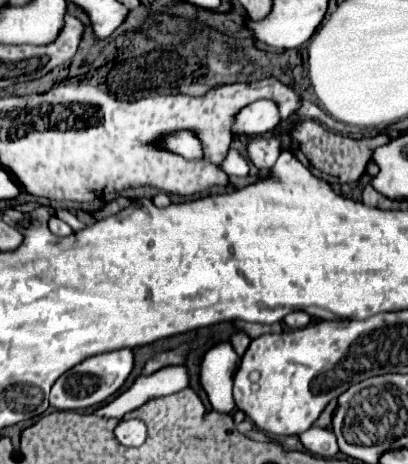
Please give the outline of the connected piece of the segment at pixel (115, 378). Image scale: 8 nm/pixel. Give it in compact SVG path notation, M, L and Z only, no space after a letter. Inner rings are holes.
M130 348L112 350L86 358L84 362L76 364L54 382L50 392L50 406L56 410L82 410L82 408L86 410L90 406L98 406L126 384L132 370L134 370L134 352Z

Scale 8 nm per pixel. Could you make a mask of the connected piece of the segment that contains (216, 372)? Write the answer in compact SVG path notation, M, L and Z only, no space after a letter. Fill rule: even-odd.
M230 342L214 344L200 362L200 384L218 412L232 412L236 406L232 390L238 362L240 356Z

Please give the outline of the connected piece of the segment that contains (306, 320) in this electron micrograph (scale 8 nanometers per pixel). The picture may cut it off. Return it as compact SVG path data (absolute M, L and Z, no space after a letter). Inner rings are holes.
M290 312L284 318L284 324L290 326L290 328L304 328L304 326L310 324L310 316L306 312Z

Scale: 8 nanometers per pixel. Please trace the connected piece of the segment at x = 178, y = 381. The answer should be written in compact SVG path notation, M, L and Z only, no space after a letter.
M168 366L150 376L140 376L126 392L122 392L110 404L98 408L94 414L108 418L122 418L124 414L140 408L140 404L144 406L148 400L180 392L186 386L188 386L186 366Z

